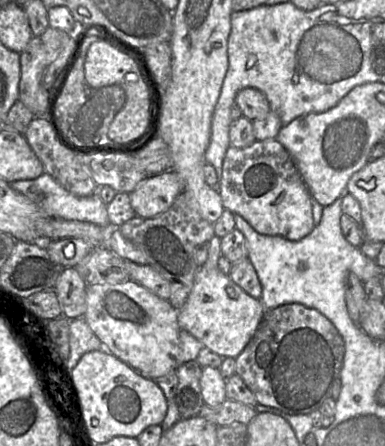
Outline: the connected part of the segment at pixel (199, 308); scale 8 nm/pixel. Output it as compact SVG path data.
M214 235L208 242L207 260L199 268L185 304L178 310L178 324L181 330L189 332L212 352L222 357L236 358L254 336L265 307L260 299L247 294L229 275L220 271L220 256L221 238Z

